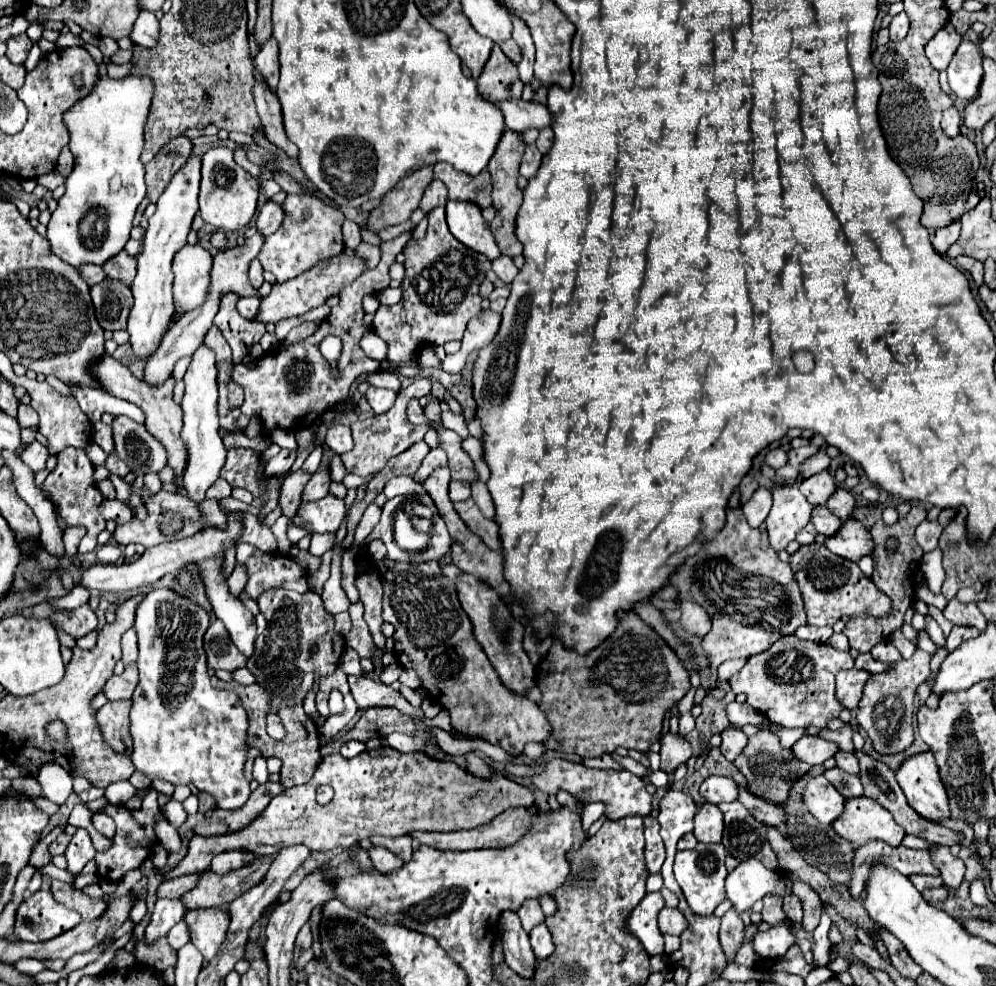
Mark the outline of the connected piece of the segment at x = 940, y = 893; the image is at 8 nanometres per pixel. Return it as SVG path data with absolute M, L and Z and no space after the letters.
M939 887L939 889L927 889L927 891L923 891L921 895L923 895L923 899L925 899L927 903L937 905L937 903L941 903L941 901L945 901L945 899L947 899L949 891L947 891L945 887Z

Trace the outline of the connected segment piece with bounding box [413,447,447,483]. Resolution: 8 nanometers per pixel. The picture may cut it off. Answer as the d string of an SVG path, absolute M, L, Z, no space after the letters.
M441 447L431 449L431 453L423 459L419 471L417 471L413 477L415 477L415 481L421 483L433 469L437 469L437 467L445 467L445 465L447 465L447 453L445 453Z

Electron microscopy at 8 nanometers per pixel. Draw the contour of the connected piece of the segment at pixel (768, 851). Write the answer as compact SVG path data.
M719 803L717 805L725 815L725 831L723 831L723 845L725 849L739 861L745 859L759 859L767 869L779 871L777 857L767 843L767 829L763 823L755 821L755 817L739 803Z

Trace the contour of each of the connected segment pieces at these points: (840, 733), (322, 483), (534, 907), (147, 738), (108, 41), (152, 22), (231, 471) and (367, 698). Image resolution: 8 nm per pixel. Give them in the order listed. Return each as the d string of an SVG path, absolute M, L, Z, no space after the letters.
M841 727L841 729L837 729L837 731L829 731L829 729L823 729L823 731L821 731L821 737L839 743L839 747L841 747L843 751L853 751L851 735L853 735L853 729L851 729L851 727Z
M323 445L323 461L321 461L321 469L311 477L311 481L305 485L305 491L303 491L303 497L301 501L315 501L315 499L321 499L329 493L329 483L331 483L331 477L329 477L329 459L333 457L333 451L329 447Z
M525 899L525 903L521 905L521 909L517 911L519 919L521 919L521 925L523 929L529 933L533 927L537 927L539 923L545 921L545 915L539 907L539 901L537 899Z
M153 589L145 595L145 599L139 603L137 607L137 619L135 619L135 631L139 635L139 659L137 659L137 665L139 665L139 685L133 693L133 705L131 705L131 737L133 737L133 751L131 751L131 761L135 765L135 769L143 775L147 775L149 779L163 779L163 781L169 781L173 785L195 785L199 791L205 791L209 793L217 807L219 809L239 809L245 805L245 801L249 799L251 795L251 789L249 789L249 781L247 777L243 775L243 767L245 767L245 761L247 761L247 751L249 751L249 743L247 743L247 711L239 699L239 695L235 695L233 691L221 691L221 689L215 689L211 683L209 683L209 673L207 673L207 655L203 651L203 635L207 631L211 623L211 617L209 613L195 601L187 599L185 595L173 591L173 589Z
M101 37L101 41L99 41L99 49L101 49L101 53L109 59L111 55L115 55L117 53L117 41L115 39L111 39L111 37Z
M141 11L129 39L135 45L153 49L157 45L157 41L159 41L159 21L155 19L155 15L149 13L149 11Z
M235 448L228 450L226 462L221 469L221 477L231 485L231 487L241 487L247 489L253 499L261 495L259 481L257 481L257 465L260 457L251 449Z
M349 675L347 681L349 681L351 693L353 693L359 709L365 709L365 707L395 707L395 709L399 709L401 713L405 713L413 719L423 717L421 707L411 707L397 689L381 685L379 681L373 681L369 675L361 675L361 677Z

